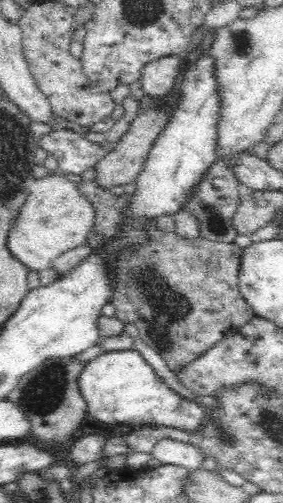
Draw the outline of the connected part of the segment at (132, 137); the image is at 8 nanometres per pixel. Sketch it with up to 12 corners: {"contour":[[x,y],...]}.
{"contour":[[171,112],[139,115],[95,166],[94,183],[132,186]]}

